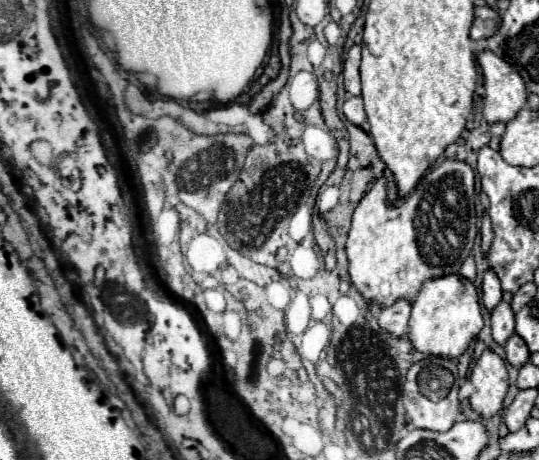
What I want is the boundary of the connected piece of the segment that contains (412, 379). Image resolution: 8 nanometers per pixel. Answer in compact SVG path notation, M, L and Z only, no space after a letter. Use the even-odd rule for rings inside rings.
M414 364L410 373L406 375L402 387L402 401L406 411L408 425L416 429L430 429L430 431L446 431L460 419L460 401L458 401L459 383L456 383L450 393L440 401L430 401L418 389L416 377L422 365Z

